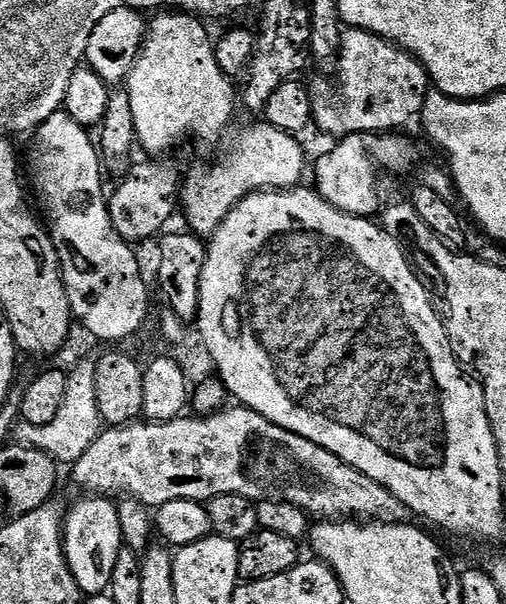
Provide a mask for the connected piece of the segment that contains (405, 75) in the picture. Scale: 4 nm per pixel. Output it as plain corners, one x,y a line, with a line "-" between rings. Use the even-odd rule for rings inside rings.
347,27
342,35
337,62
339,90
334,93
331,89
316,88
312,92
314,128
335,137
331,139
342,139
355,133
399,131
414,117
416,120
432,88
423,64
376,33

